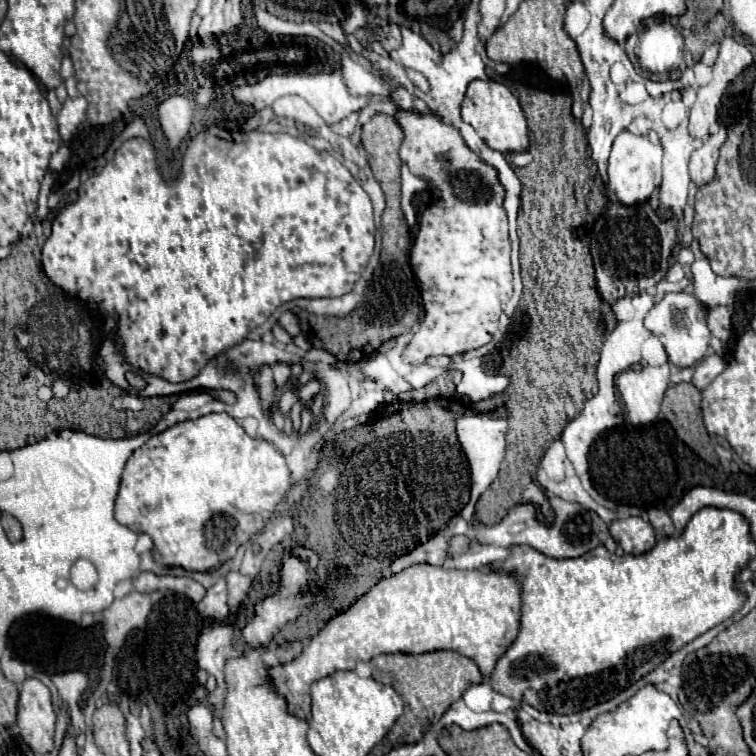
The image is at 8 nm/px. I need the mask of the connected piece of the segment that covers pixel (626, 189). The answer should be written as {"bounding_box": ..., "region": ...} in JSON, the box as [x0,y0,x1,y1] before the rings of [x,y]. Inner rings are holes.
{"bounding_box":[608,130,662,204],"region":[[[622,130],[612,144],[608,178],[610,188],[616,192],[622,204],[638,204],[640,200],[648,200],[652,190],[660,186],[662,180],[662,146],[650,142],[646,136],[636,136],[628,130]]]}

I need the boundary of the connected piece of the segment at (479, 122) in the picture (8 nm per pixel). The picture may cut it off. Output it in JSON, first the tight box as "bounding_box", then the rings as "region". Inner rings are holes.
{"bounding_box":[462,80,528,154],"region":[[[472,80],[468,84],[464,102],[462,102],[462,118],[472,124],[478,136],[492,148],[502,154],[506,152],[522,152],[528,150],[528,126],[524,112],[518,104],[518,98],[500,82],[494,80]]]}

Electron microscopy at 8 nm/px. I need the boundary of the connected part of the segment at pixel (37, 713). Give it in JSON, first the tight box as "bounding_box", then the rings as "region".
{"bounding_box":[16,678,56,754],"region":[[[28,678],[22,684],[16,724],[20,736],[36,754],[46,754],[54,748],[56,714],[52,708],[50,690],[36,678]]]}

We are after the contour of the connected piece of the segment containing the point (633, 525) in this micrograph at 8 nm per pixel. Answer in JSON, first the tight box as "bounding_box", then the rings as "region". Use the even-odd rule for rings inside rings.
{"bounding_box":[610,516,656,554],"region":[[[640,516],[614,520],[610,524],[610,534],[628,554],[644,554],[652,544],[656,544],[654,528]]]}

